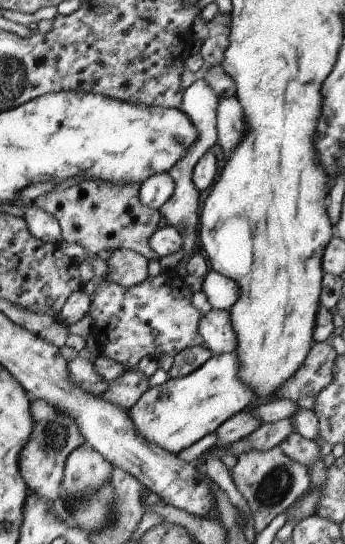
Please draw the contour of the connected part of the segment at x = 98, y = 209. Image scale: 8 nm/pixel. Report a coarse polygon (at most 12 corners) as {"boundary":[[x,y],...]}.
{"boundary":[[83,179],[32,203],[64,242],[159,261],[139,183]]}

